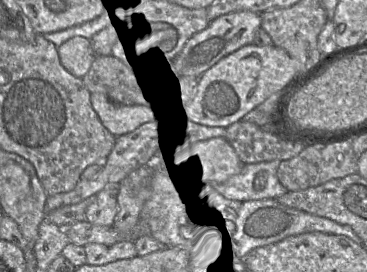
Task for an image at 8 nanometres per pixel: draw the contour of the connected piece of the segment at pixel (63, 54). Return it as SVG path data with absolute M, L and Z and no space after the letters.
M78 36L58 46L57 55L62 67L74 77L81 79L88 72L95 56L91 51L90 39Z

